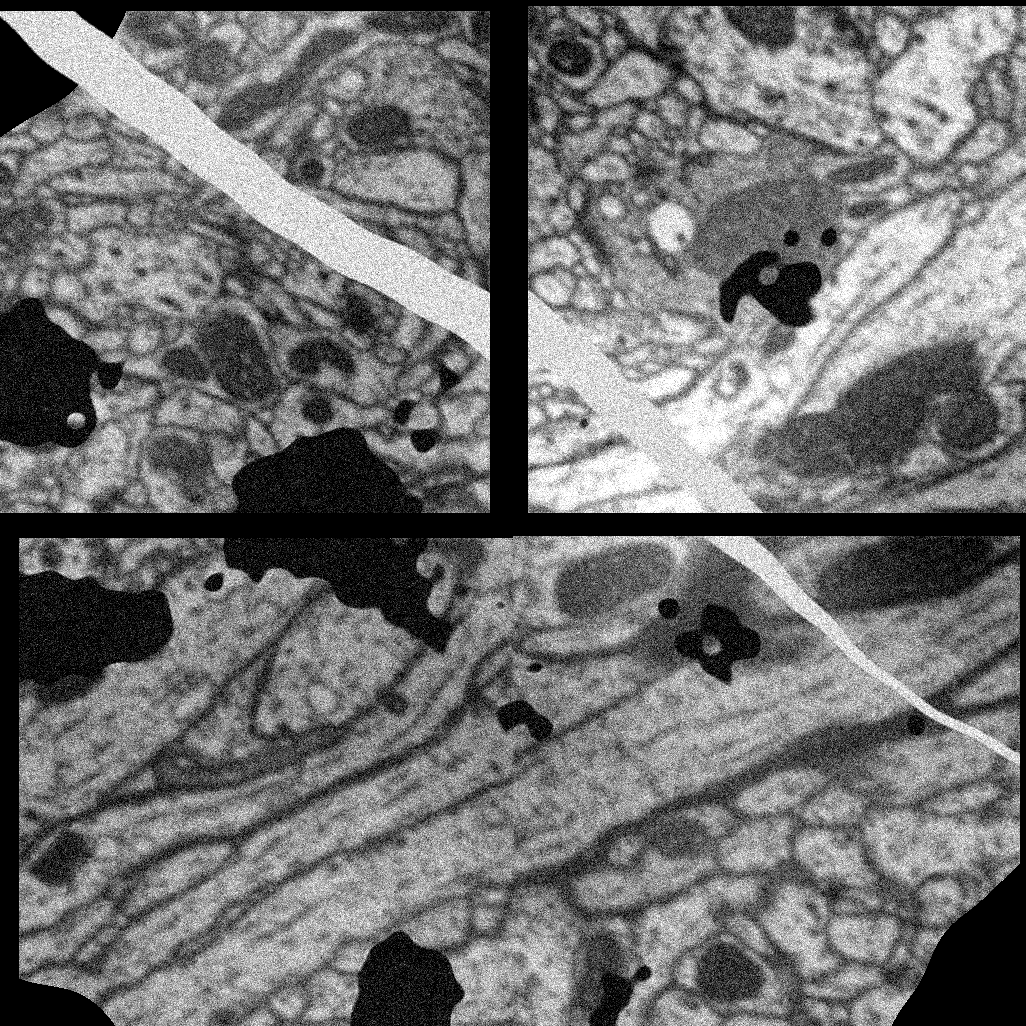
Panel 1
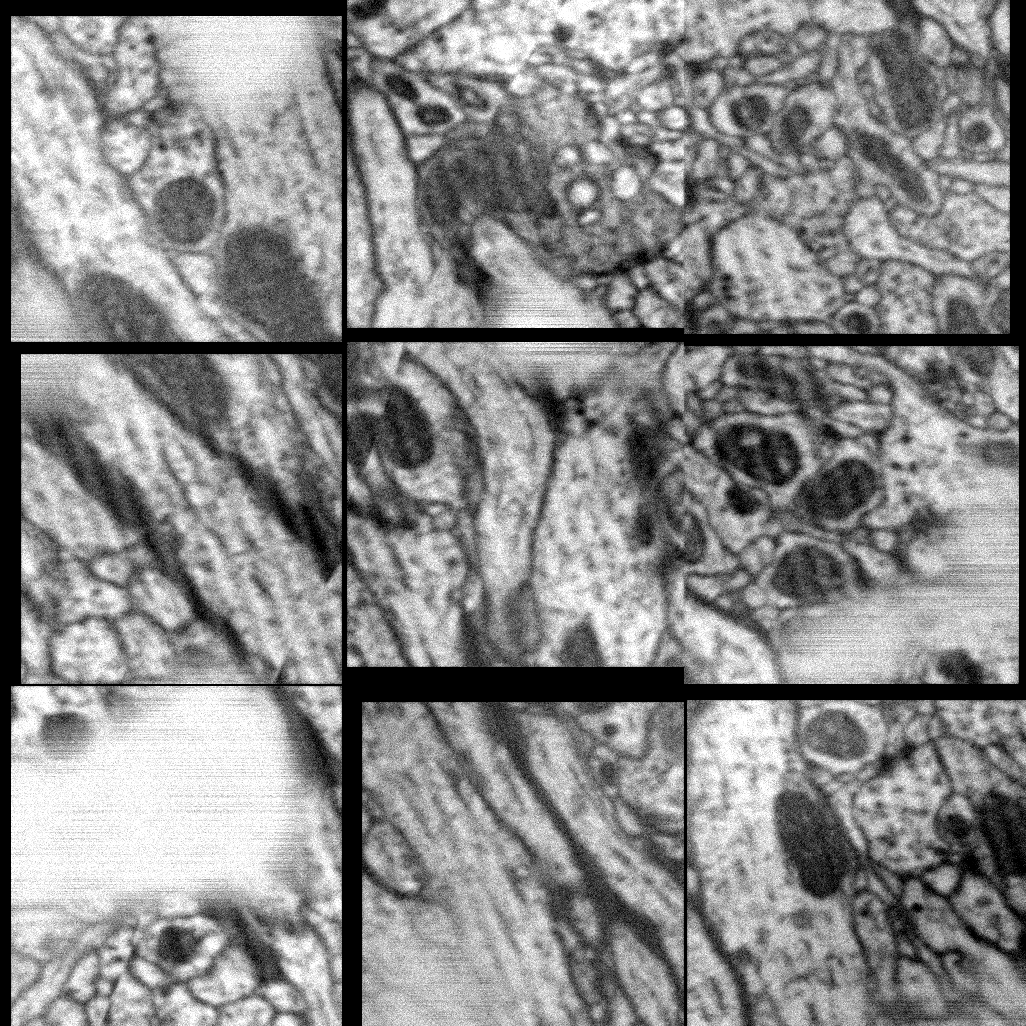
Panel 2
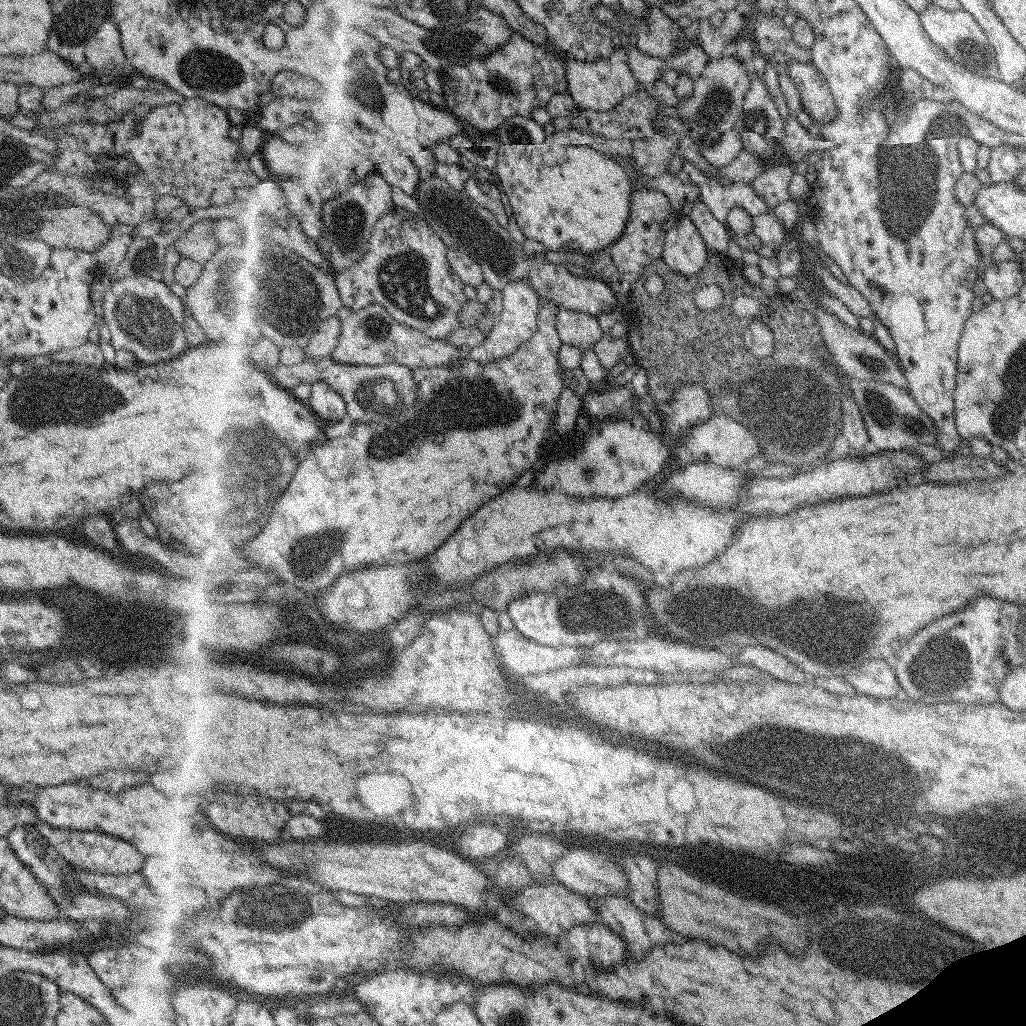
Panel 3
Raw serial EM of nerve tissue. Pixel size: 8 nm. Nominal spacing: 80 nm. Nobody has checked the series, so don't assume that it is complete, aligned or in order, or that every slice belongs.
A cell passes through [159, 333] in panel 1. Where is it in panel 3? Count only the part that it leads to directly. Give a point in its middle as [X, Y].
[295, 162]

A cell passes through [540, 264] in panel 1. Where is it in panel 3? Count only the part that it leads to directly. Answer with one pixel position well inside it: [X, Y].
[460, 222]

